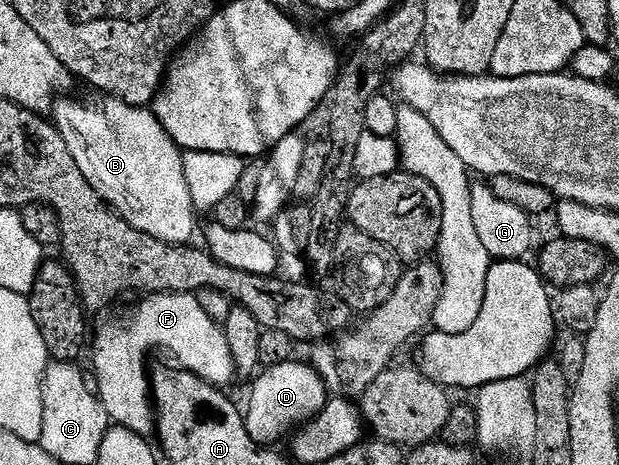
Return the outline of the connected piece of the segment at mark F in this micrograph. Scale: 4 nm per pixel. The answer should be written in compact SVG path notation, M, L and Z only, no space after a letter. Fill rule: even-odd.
M152 293L144 296L143 301L131 313L131 318L124 323L123 329L103 329L95 337L95 377L93 373L93 385L97 390L99 401L105 407L105 411L110 415L112 422L115 425L125 427L129 431L133 431L139 437L150 438L155 433L155 411L153 408L153 398L151 395L151 379L149 376L149 368L147 369L147 356L150 355L154 349L164 349L167 353L172 353L175 356L174 364L178 368L187 370L188 373L196 373L201 379L205 379L210 385L217 385L220 387L227 387L231 380L236 380L237 374L235 372L235 364L233 363L233 355L229 351L229 343L225 339L222 328L216 324L209 315L205 315L204 308L198 303L195 295L190 293Z

